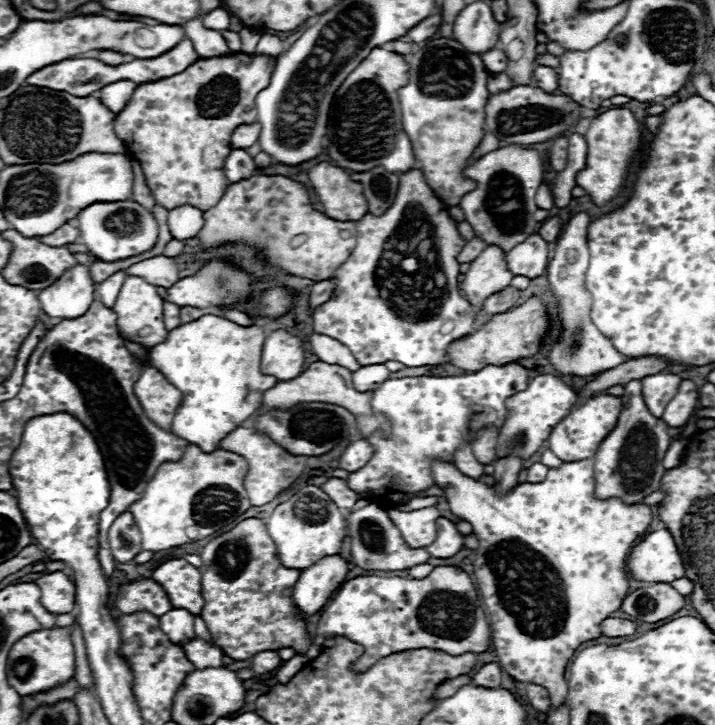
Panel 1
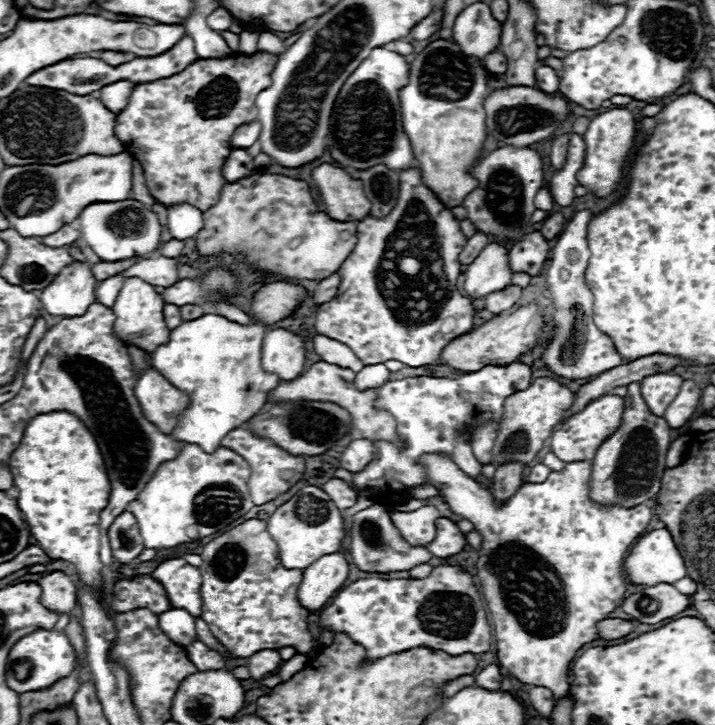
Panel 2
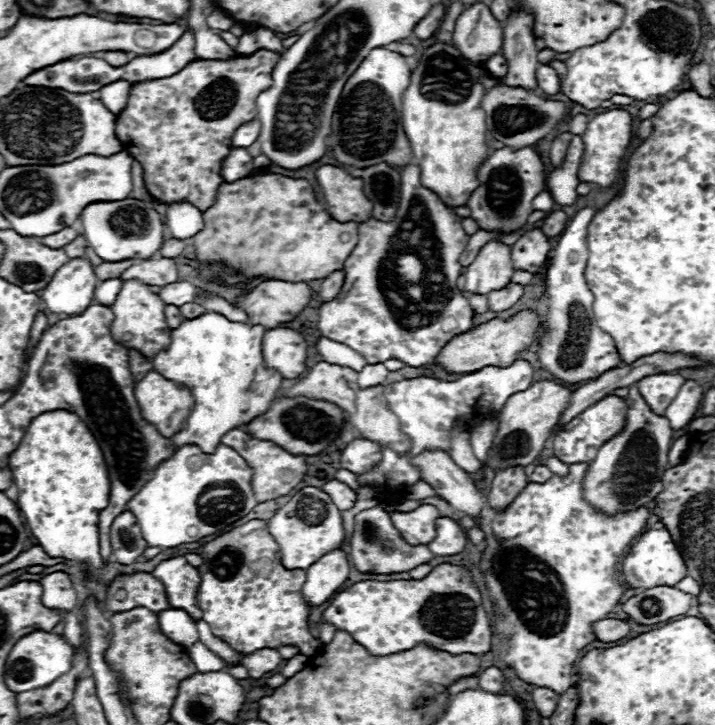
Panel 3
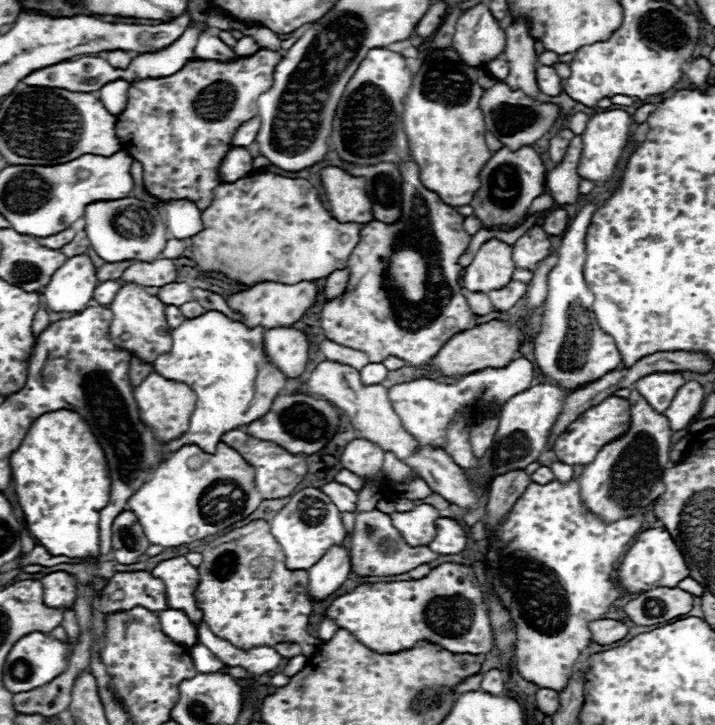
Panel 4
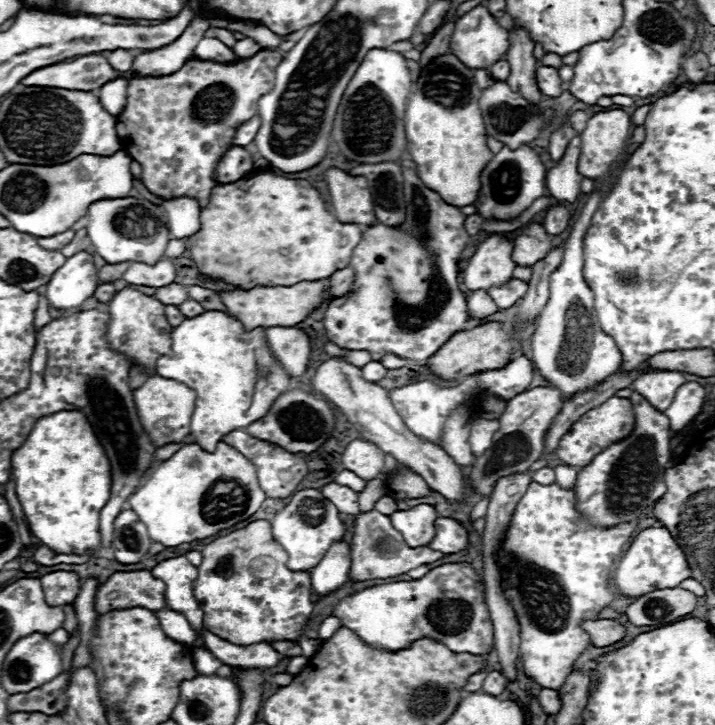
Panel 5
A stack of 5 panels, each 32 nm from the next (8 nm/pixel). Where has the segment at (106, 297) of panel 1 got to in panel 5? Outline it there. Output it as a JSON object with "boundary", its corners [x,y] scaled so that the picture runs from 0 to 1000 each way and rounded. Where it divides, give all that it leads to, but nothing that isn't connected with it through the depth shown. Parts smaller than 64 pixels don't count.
{"boundary":[[[145,389],[145,392],[140,392],[140,394],[134,397],[131,411],[134,411],[137,417],[143,417],[143,419],[151,419],[151,417],[159,411],[159,406],[162,406],[162,394],[159,394],[157,389]]]}

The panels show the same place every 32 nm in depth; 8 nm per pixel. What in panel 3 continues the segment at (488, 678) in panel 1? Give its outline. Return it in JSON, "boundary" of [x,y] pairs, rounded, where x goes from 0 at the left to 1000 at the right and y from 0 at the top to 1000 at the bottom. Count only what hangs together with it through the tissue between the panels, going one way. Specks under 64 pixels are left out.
{"boundary":[[[685,919],[680,921],[677,927],[669,930],[669,946],[674,952],[683,952],[683,954],[699,954],[702,952],[702,941],[705,941],[705,930],[699,921],[694,919]]]}

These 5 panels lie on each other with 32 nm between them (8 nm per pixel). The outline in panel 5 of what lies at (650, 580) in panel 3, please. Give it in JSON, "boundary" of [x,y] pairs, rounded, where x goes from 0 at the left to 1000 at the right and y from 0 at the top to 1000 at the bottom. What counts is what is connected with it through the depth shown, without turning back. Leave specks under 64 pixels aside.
{"boundary":[[[903,728],[898,731],[864,775],[864,783],[859,789],[859,808],[867,822],[892,825],[895,819],[903,819],[906,814],[920,811],[945,811],[954,800],[965,797],[965,783],[957,770],[957,761],[940,742],[940,737],[929,728]]]}

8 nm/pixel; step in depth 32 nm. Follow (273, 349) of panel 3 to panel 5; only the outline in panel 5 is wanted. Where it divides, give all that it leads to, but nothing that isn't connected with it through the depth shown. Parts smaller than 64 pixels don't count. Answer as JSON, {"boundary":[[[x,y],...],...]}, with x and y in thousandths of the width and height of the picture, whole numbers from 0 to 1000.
{"boundary":[[[383,450],[372,455],[372,472],[383,494],[408,521],[425,516],[434,491],[434,469],[422,455]]]}

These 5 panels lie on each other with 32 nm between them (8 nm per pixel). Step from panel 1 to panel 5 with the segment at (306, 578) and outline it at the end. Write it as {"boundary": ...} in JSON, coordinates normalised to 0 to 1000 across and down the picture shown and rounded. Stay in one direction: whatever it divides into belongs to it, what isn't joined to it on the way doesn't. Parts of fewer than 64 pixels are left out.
{"boundary":[[[467,748],[456,767],[434,786],[434,811],[442,822],[459,822],[487,800],[487,789],[490,756],[481,748]]]}

